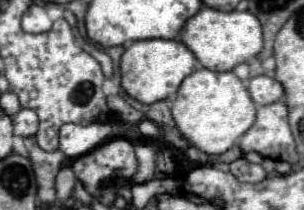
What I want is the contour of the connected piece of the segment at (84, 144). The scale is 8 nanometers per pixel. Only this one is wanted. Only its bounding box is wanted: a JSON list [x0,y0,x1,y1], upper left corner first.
[60,123,112,157]

